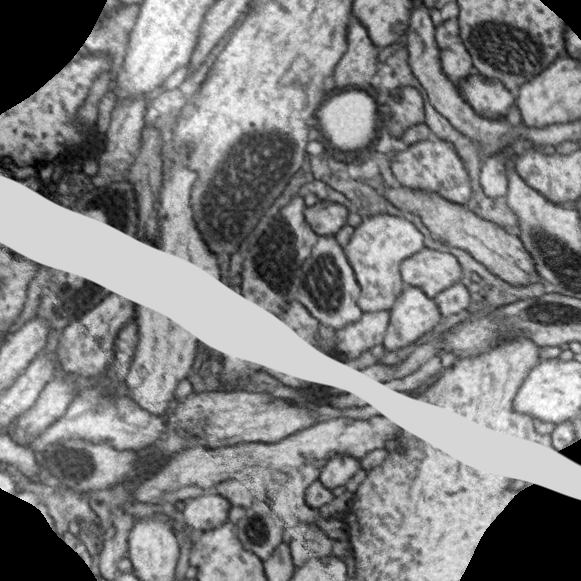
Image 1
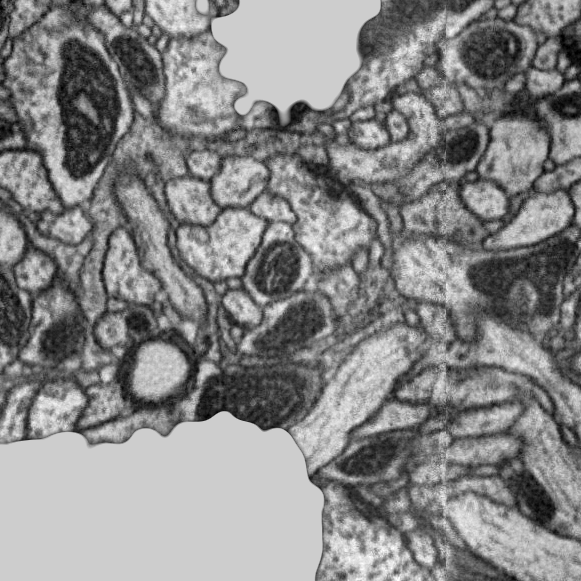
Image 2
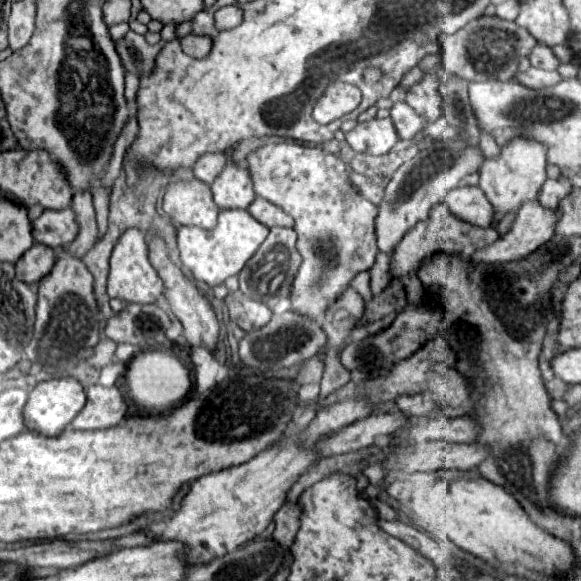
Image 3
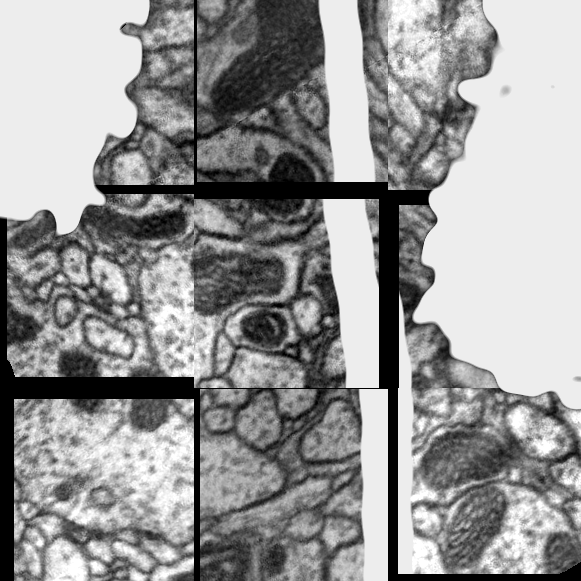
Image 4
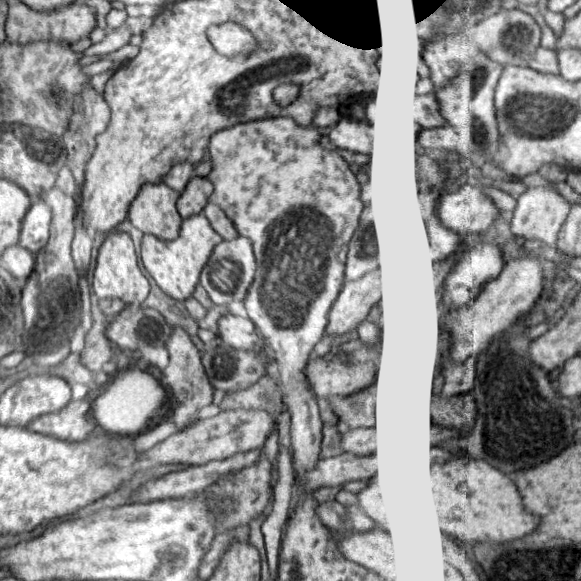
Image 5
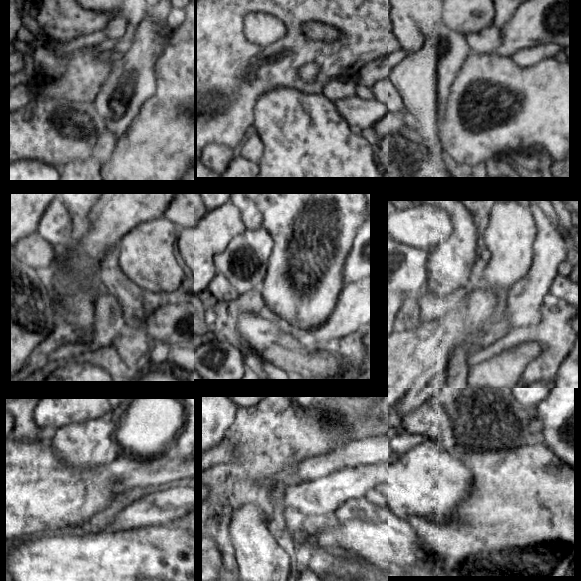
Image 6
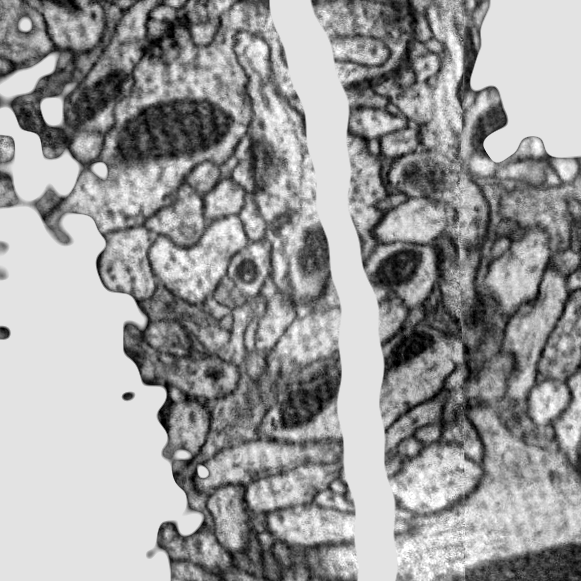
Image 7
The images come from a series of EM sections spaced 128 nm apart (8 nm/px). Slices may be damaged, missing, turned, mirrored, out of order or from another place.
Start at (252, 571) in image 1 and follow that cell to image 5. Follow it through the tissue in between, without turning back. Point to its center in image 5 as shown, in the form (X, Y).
(539, 214)

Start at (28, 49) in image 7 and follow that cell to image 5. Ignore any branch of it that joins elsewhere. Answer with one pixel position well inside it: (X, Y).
(70, 24)

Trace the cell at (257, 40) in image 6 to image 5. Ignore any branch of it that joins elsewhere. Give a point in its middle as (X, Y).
(231, 39)

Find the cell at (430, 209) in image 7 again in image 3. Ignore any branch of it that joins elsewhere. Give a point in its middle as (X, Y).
(469, 205)

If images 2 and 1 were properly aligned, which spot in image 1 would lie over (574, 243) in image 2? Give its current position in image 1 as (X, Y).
(110, 542)

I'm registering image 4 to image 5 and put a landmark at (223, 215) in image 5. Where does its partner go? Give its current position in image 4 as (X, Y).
(219, 356)

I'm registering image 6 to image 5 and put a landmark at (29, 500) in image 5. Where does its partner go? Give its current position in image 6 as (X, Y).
(71, 509)

